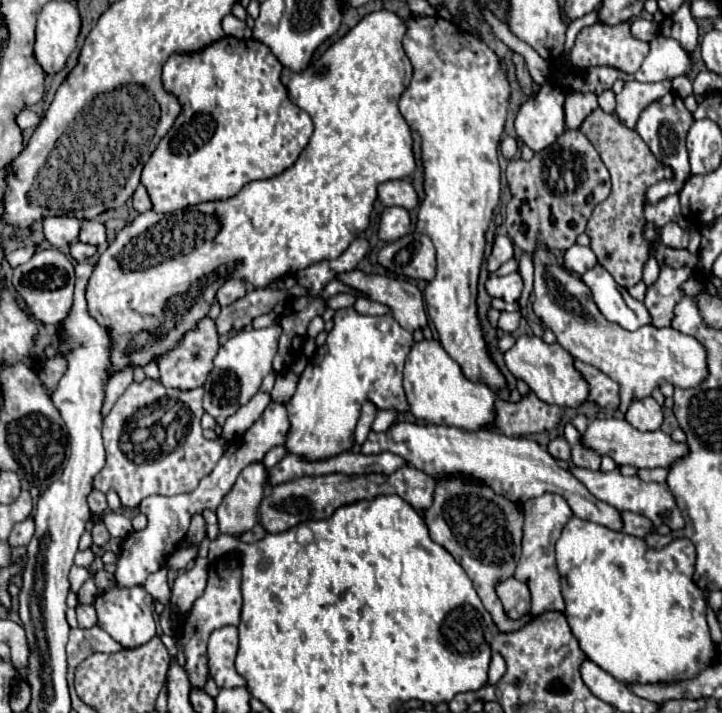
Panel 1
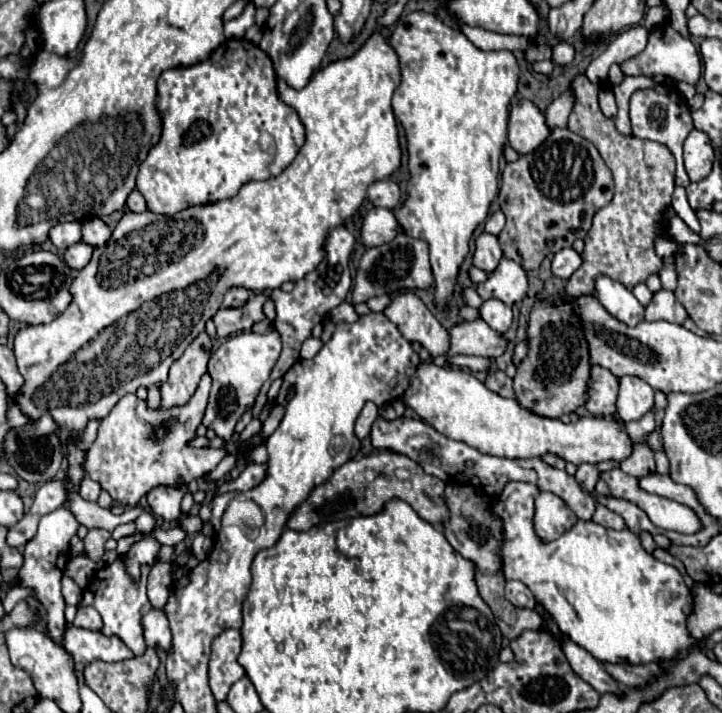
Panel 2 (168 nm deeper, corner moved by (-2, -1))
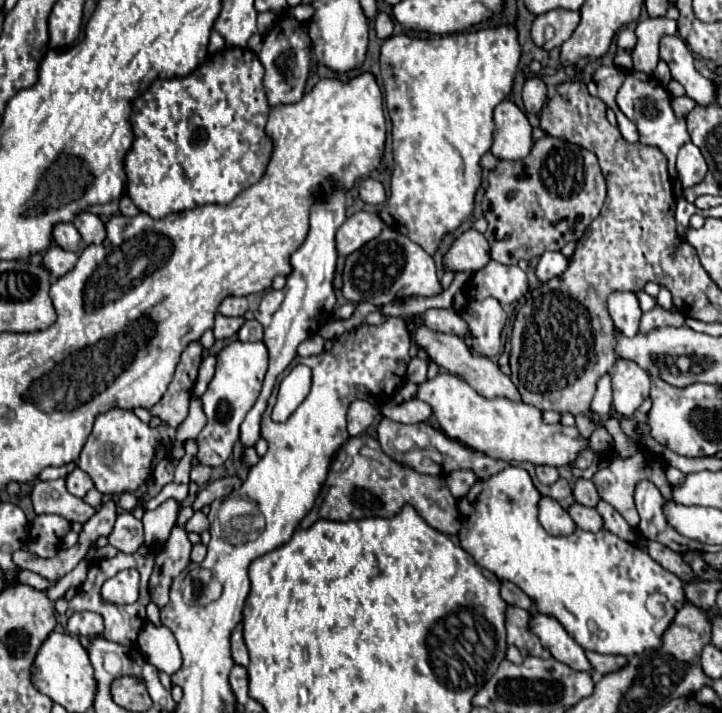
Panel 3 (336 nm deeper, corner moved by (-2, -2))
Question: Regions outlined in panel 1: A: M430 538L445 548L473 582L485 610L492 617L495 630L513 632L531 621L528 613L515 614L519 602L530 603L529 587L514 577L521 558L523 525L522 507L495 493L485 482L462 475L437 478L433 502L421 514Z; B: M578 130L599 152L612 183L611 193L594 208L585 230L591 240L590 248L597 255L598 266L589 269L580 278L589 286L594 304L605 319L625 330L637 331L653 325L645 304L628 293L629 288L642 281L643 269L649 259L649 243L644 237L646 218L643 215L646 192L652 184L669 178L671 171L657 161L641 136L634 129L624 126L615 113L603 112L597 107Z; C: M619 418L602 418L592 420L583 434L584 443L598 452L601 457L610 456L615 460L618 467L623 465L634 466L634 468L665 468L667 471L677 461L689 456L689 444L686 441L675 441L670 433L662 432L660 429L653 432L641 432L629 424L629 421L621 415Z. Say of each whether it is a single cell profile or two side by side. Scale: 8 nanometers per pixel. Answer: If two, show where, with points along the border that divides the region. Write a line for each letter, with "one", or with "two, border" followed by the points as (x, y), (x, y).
A: two, border (513, 577), (504, 579), (495, 588), (495, 592), (504, 613), (509, 618), (521, 616)
B: two, border (598, 265), (613, 278), (627, 289)
C: one

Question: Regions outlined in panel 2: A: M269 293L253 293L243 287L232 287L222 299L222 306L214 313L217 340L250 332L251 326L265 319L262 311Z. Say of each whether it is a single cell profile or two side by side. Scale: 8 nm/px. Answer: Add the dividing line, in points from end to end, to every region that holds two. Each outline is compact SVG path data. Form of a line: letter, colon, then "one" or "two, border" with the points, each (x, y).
A: two, border (252, 294), (241, 306), (221, 306)

